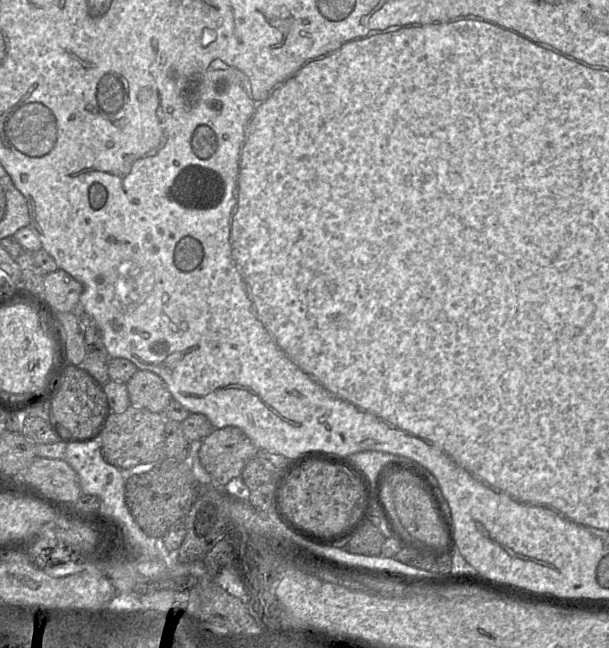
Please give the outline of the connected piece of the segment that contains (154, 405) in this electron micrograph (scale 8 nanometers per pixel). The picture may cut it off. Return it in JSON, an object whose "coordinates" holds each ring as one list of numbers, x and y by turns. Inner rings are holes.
{"coordinates":[[138,369,126,385,132,406,143,407,154,413,163,413,172,401,166,383,152,371]]}

